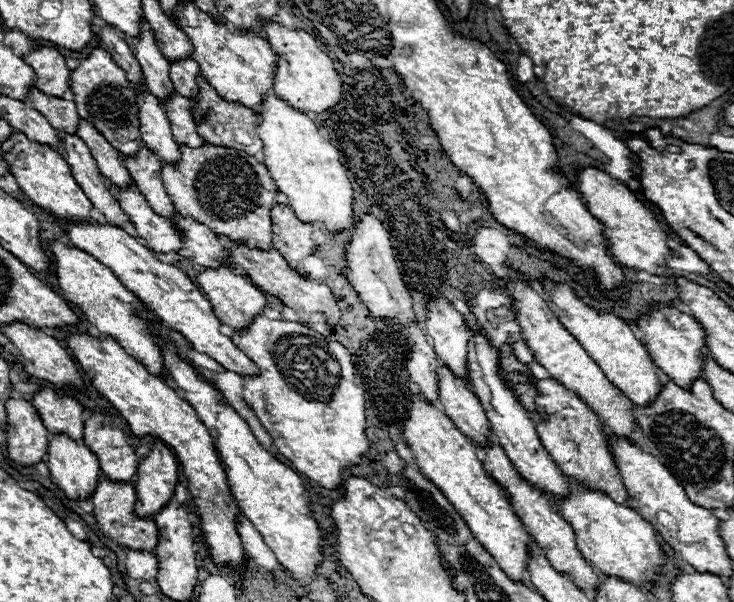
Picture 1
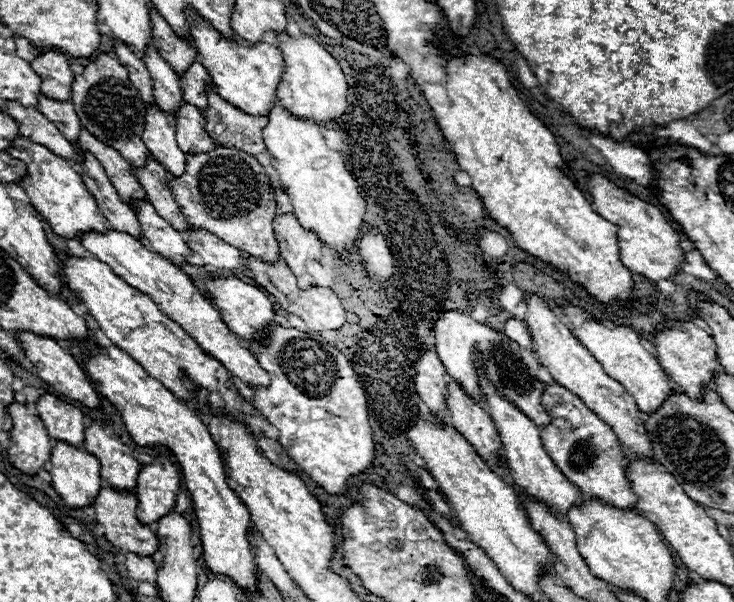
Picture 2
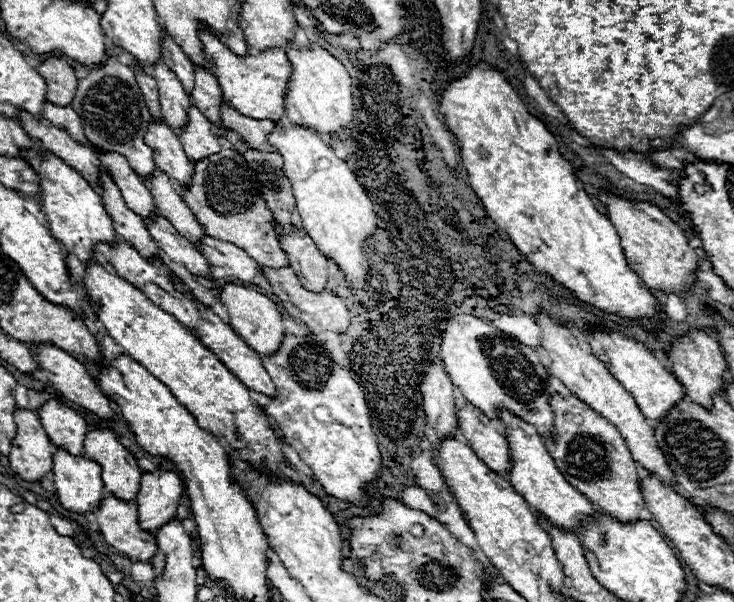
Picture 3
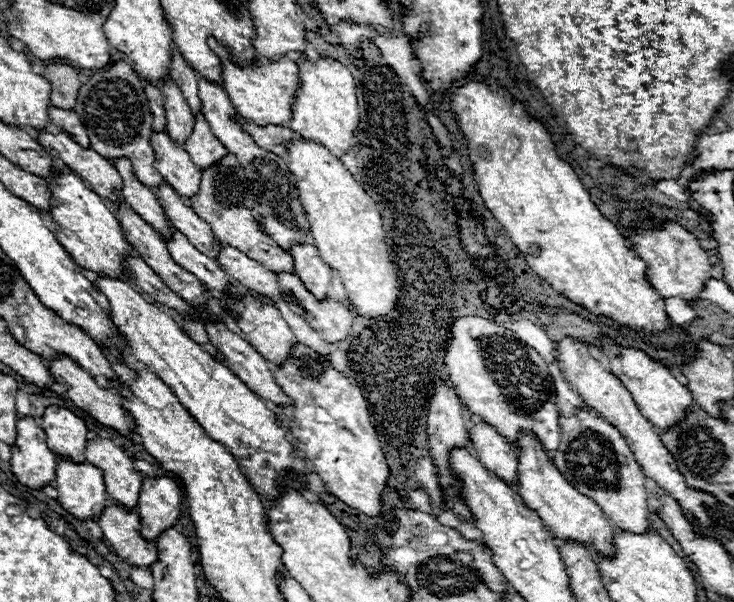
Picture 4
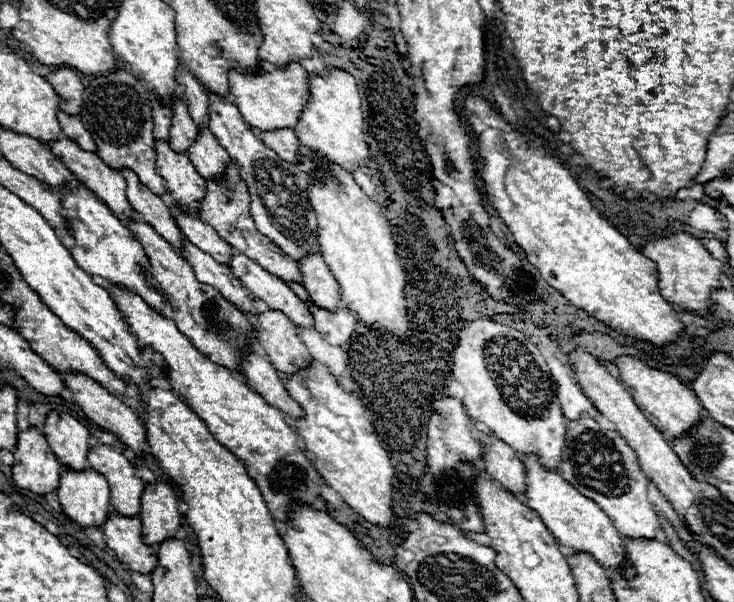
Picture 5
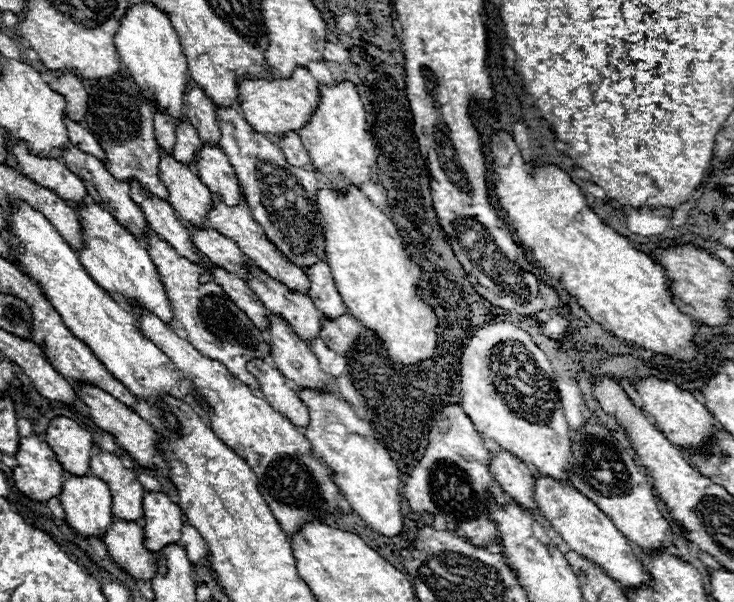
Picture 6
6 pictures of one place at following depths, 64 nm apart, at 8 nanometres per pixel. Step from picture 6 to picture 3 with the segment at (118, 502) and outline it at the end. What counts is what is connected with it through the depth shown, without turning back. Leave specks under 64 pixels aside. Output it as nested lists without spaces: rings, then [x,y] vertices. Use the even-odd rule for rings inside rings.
[[[94,428],[88,432],[84,440],[84,456],[96,460],[102,466],[102,482],[110,494],[122,500],[136,498],[142,468],[128,448],[116,440],[112,430]]]

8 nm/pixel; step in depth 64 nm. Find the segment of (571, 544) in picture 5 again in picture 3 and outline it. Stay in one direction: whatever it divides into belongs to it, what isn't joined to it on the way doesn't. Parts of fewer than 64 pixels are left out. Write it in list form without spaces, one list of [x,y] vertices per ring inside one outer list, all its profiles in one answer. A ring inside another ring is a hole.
[[[500,410],[498,414],[500,414],[502,428],[504,428],[504,438],[508,442],[510,460],[512,460],[510,482],[514,484],[516,492],[520,492],[520,496],[524,496],[524,500],[534,510],[544,514],[552,524],[556,524],[564,530],[576,530],[578,520],[582,516],[588,516],[594,512],[592,502],[582,492],[578,492],[572,484],[566,482],[562,472],[556,468],[552,456],[548,454],[544,438],[538,434],[538,430],[532,424],[514,416],[508,410]]]

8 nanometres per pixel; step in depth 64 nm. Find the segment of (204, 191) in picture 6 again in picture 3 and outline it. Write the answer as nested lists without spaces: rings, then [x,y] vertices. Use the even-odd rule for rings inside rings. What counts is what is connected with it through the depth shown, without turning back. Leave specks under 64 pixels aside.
[[[150,120],[144,142],[152,148],[156,168],[166,172],[172,182],[180,182],[184,186],[194,170],[192,170],[190,158],[182,150],[172,128],[164,120],[160,122]]]

